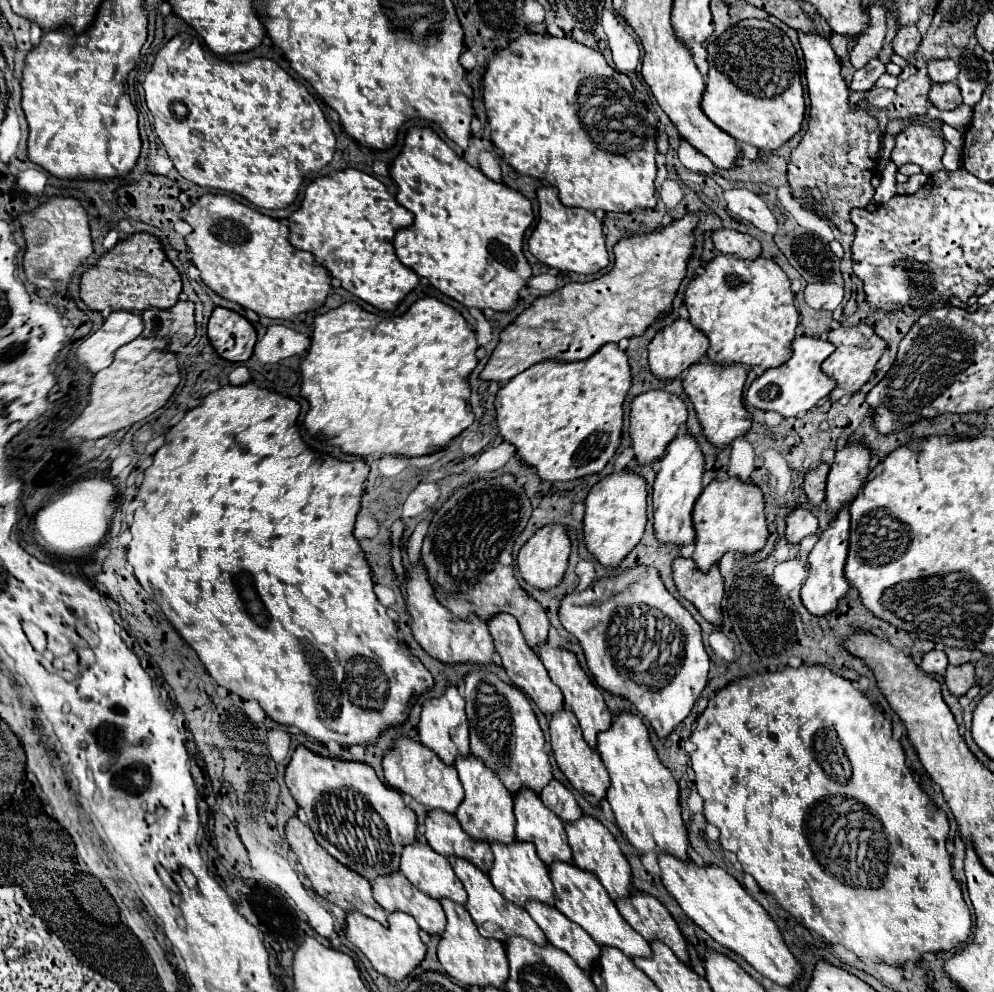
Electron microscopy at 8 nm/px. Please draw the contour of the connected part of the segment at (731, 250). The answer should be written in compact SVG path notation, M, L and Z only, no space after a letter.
M735 230L713 232L713 244L719 252L737 256L741 260L755 260L761 254L761 244L755 238Z

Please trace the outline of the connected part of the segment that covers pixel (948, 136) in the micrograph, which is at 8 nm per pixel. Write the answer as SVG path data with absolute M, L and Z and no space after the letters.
M947 124L943 125L942 131L943 131L943 135L944 135L945 139L948 142L950 142L957 149L963 148L964 134L962 132L959 132L959 130L957 130Z

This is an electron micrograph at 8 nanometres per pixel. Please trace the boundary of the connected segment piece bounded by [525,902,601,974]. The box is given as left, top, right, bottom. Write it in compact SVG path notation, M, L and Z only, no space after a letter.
M529 902L525 904L525 910L545 932L549 944L567 952L579 964L579 968L585 970L585 974L591 974L595 962L599 960L601 948L579 924L565 918L557 908L543 906L541 902Z

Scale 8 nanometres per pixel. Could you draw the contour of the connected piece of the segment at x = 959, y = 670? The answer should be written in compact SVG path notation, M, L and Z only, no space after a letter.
M973 664L963 666L947 666L945 684L953 696L963 696L975 682L975 670Z

